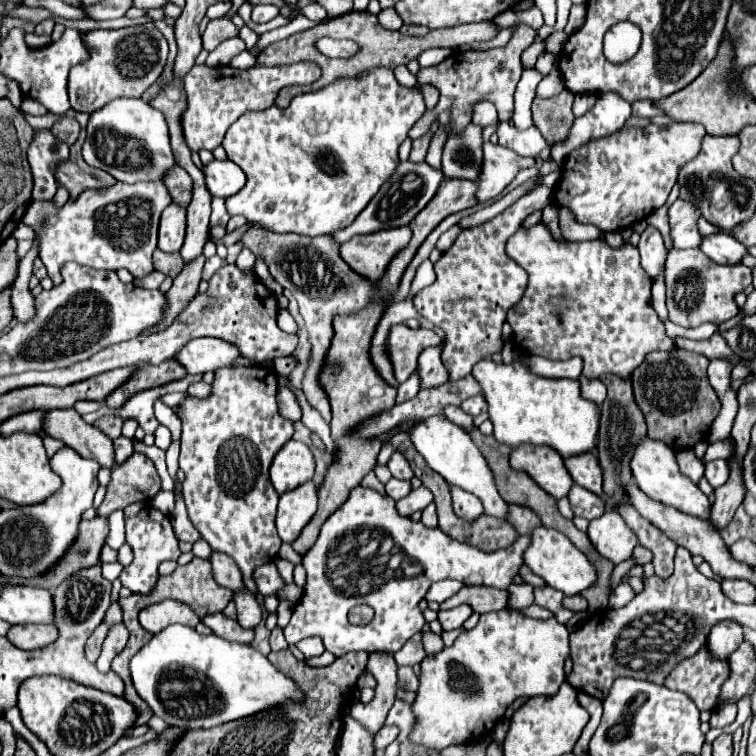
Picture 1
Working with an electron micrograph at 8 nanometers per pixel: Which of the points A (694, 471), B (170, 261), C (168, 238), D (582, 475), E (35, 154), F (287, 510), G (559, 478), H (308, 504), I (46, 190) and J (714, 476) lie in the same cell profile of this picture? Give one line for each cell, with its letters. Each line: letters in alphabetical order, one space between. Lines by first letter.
A
B
C
D
E I
F H
G
J

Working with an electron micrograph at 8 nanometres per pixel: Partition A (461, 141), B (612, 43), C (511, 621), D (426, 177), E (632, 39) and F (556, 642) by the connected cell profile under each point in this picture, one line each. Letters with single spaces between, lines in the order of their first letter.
A
B E
C F
D

